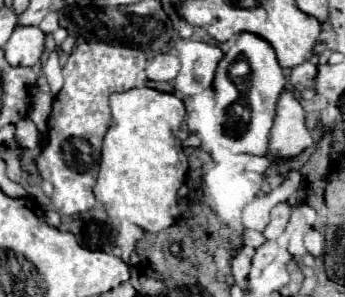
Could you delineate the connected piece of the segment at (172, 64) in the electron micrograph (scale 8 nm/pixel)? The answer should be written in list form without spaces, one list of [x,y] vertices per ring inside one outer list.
[[[155,54],[147,62],[147,78],[155,82],[171,82],[179,74],[179,58],[175,54]]]

